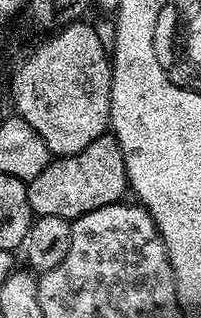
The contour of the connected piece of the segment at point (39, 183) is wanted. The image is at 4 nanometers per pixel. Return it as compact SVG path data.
M106 134L95 138L91 146L83 146L79 154L58 156L36 178L28 181L27 202L34 216L51 214L54 218L75 221L91 210L99 210L108 204L118 203L127 192L129 175L117 137Z

